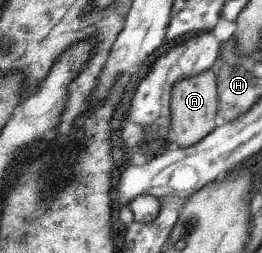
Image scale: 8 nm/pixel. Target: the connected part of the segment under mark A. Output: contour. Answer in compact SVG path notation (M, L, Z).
M214 69L206 70L202 74L190 76L174 84L170 100L171 134L174 147L188 148L200 142L217 127L215 122L216 112L218 112L217 84Z

